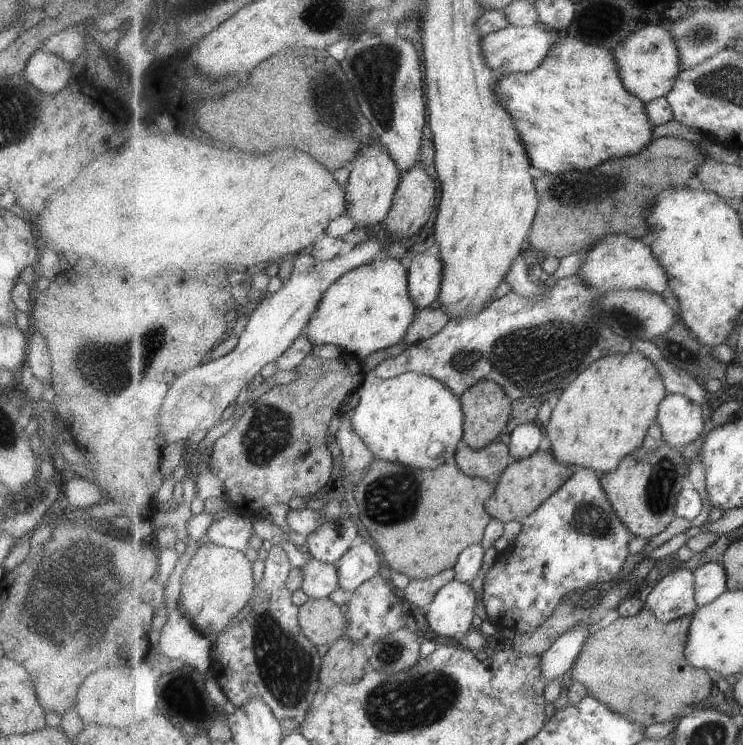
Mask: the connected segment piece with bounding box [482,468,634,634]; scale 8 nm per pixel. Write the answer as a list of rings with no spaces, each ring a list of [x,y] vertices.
[[[579,468],[578,472],[553,494],[535,513],[525,518],[517,538],[498,552],[494,565],[486,573],[482,600],[488,620],[499,628],[515,632],[536,632],[539,626],[563,604],[571,590],[600,590],[621,576],[625,560],[629,558],[629,542],[634,538],[625,522],[619,518],[603,489],[601,474],[593,468]]]

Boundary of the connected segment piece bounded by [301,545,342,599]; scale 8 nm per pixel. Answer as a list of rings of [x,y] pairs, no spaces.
[[[307,545],[302,548],[301,552],[309,554],[309,562],[302,567],[306,572],[306,581],[302,590],[305,590],[311,598],[329,598],[331,592],[342,588],[339,584],[339,574],[335,564],[316,560],[310,555]]]

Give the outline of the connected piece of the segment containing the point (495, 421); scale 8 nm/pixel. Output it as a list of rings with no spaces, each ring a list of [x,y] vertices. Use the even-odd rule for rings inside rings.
[[[482,381],[462,395],[463,410],[466,422],[464,441],[473,449],[485,448],[491,442],[499,440],[499,434],[508,426],[512,418],[512,399],[505,388],[494,381]]]

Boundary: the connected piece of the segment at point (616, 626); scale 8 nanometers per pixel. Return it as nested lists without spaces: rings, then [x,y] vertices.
[[[644,607],[633,617],[619,617],[606,628],[595,630],[583,646],[583,651],[575,662],[574,668],[568,677],[568,682],[583,682],[589,690],[590,696],[605,702],[615,714],[627,716],[631,722],[642,726],[652,726],[657,723],[666,723],[678,717],[683,706],[700,706],[711,694],[713,680],[709,670],[691,666],[685,658],[685,646],[689,638],[695,614],[677,618],[673,622],[661,622],[652,609]]]

